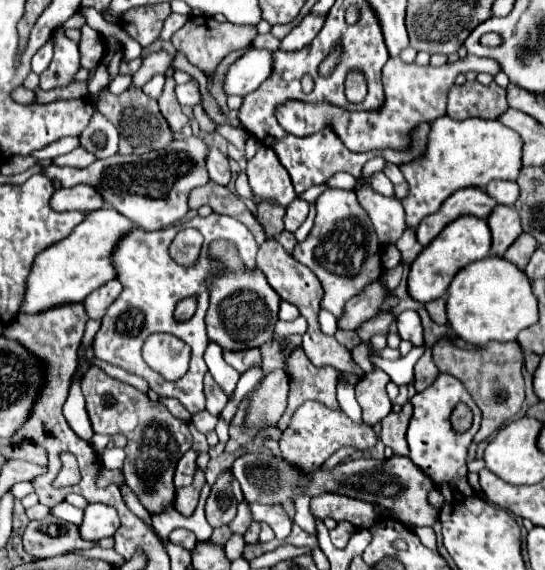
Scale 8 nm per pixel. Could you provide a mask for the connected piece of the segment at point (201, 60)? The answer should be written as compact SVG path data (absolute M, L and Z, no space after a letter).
M193 16L185 22L185 26L181 30L177 30L171 38L173 46L181 52L185 52L185 56L189 58L189 62L197 68L201 68L209 78L215 74L215 68L221 64L221 60L235 52L235 50L241 50L245 46L251 46L253 38L257 36L257 28L255 26L237 26L237 24L231 24L231 22L217 22L213 18L207 18L207 16Z

